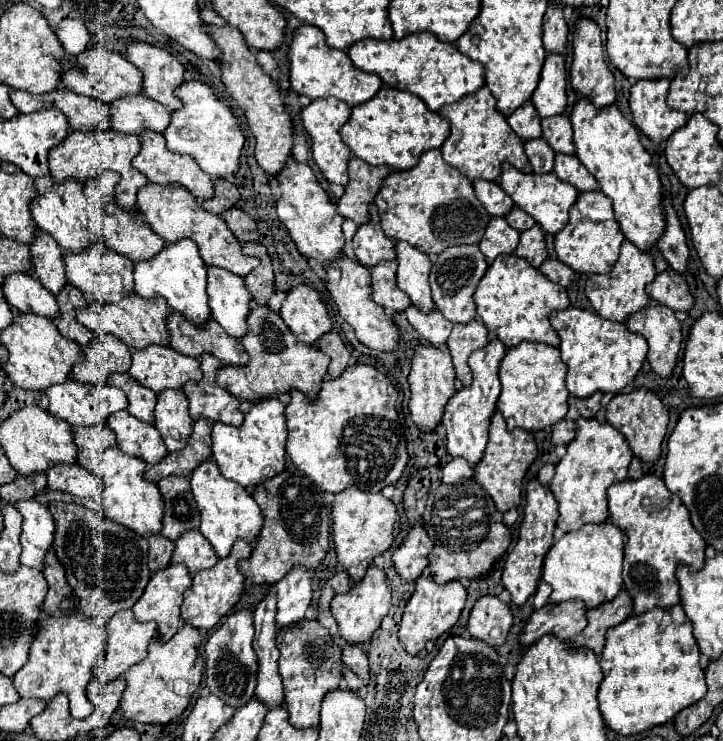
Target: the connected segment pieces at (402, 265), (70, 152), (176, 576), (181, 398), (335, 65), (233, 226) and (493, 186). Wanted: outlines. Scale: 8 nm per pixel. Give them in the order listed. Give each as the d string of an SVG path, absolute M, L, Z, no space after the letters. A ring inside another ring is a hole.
M396 242L396 260L398 260L398 288L402 288L414 306L422 312L430 312L434 308L428 274L430 274L430 258L422 254L416 246L406 242Z
M70 130L68 136L50 150L50 176L56 182L62 182L64 178L78 178L84 182L86 178L100 176L104 170L114 170L120 174L120 182L116 186L116 202L118 206L126 206L126 210L136 208L136 192L144 184L148 184L148 178L132 168L132 158L138 154L138 136L134 134L122 134L116 130L106 132L82 132L82 130Z
M168 564L166 568L156 570L152 574L142 598L132 608L134 618L140 622L154 620L158 624L160 640L170 640L180 628L180 604L182 604L182 594L186 590L186 586L190 586L190 574L184 564Z
M168 388L158 392L158 404L154 410L154 426L160 430L170 452L186 446L192 418L188 414L188 398L182 390Z
M302 24L292 32L292 42L288 48L288 62L290 62L290 84L292 90L304 94L308 98L328 98L334 96L348 106L358 106L368 102L382 86L376 74L368 74L358 70L346 52L330 48L324 40L324 34L310 24Z
M228 208L226 214L222 214L222 218L240 242L252 242L252 240L256 242L258 240L256 222L248 214L244 214L240 208Z
M474 180L472 186L474 186L476 198L482 202L486 212L492 216L506 216L510 212L510 208L514 206L512 198L496 182Z

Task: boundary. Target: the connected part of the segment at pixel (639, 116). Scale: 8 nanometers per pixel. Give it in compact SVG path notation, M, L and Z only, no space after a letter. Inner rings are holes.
M638 80L630 88L630 110L636 126L654 142L666 140L674 130L686 124L686 112L674 112L666 104L670 80Z

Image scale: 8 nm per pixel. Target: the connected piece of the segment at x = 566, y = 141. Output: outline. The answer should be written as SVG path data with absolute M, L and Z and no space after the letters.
M566 114L542 118L542 138L554 148L554 152L574 154L572 126Z

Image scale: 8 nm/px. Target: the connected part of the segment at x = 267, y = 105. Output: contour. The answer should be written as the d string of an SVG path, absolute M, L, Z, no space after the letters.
M204 24L202 26L210 38L216 42L216 46L222 52L222 58L218 60L222 82L230 96L236 100L236 104L242 108L244 116L248 118L248 128L252 130L256 138L256 160L262 166L266 174L278 174L278 170L284 166L286 158L292 154L292 128L290 128L290 116L284 110L282 96L278 92L278 86L274 80L262 70L262 66L256 62L254 52L242 42L242 36L232 26L214 26Z

